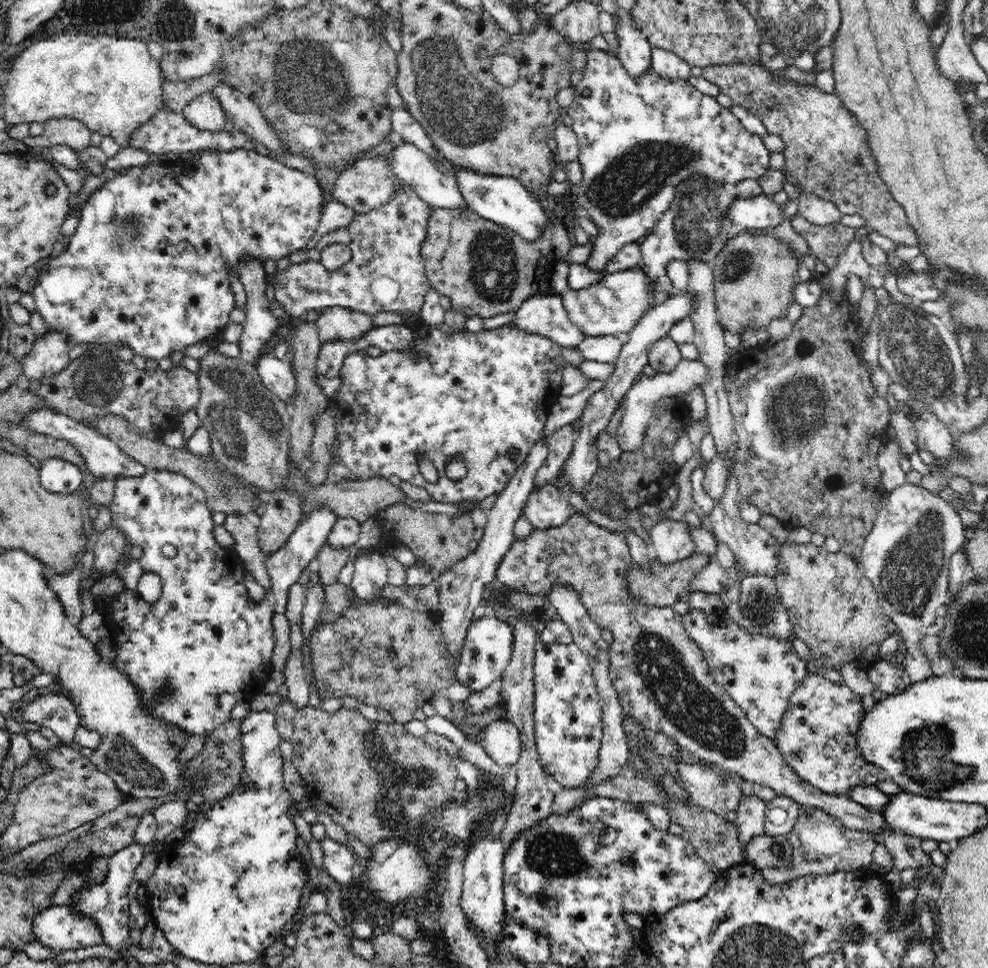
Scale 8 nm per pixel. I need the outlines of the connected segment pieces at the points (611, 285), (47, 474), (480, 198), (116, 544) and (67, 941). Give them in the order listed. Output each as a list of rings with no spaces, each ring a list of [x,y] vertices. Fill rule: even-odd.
[[[641,266],[620,272],[606,272],[595,285],[583,289],[569,288],[568,292],[561,296],[563,307],[570,317],[570,322],[586,336],[606,336],[618,334],[618,332],[629,333],[642,318],[643,313],[654,305],[662,304],[668,297],[662,293],[650,291],[650,279],[646,278],[646,273],[642,271]]]
[[[50,457],[41,461],[39,481],[42,488],[66,495],[80,488],[85,474],[85,471],[70,461]]]
[[[456,167],[454,174],[467,208],[481,218],[508,228],[527,243],[540,240],[546,232],[552,230],[546,208],[540,206],[540,202],[524,190],[522,182],[513,178],[512,175],[482,175],[460,167]]]
[[[113,521],[107,529],[98,534],[94,547],[94,568],[104,574],[110,574],[119,568],[120,557],[124,554],[124,535],[117,530]]]
[[[68,905],[51,906],[36,916],[33,935],[36,942],[56,952],[104,943],[96,920]]]

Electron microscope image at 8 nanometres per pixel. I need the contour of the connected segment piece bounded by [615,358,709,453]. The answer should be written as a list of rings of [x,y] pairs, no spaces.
[[[682,359],[676,368],[667,373],[656,373],[653,376],[642,374],[638,380],[632,384],[630,390],[625,394],[625,404],[620,418],[620,426],[615,434],[619,447],[623,452],[636,452],[640,449],[644,434],[648,426],[649,417],[655,408],[656,402],[660,398],[670,398],[671,396],[683,396],[692,391],[695,387],[704,387],[708,379],[708,369],[700,359]]]

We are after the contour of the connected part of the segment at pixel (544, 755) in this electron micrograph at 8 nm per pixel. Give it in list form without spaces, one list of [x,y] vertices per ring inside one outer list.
[[[535,643],[533,704],[535,743],[544,772],[562,788],[581,786],[598,764],[602,705],[586,654],[575,644]]]

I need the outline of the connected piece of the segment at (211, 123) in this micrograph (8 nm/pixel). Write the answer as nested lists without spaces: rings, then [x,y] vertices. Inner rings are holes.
[[[209,92],[192,100],[181,114],[199,130],[215,132],[228,128],[222,104],[219,104],[218,98]]]

